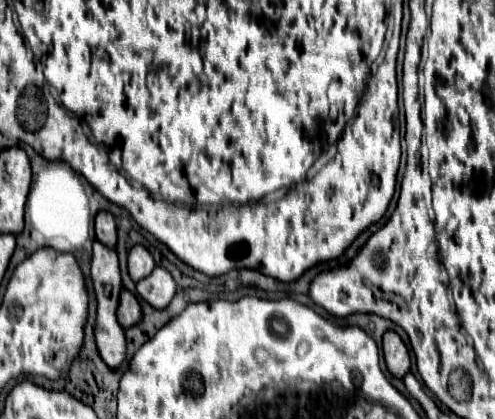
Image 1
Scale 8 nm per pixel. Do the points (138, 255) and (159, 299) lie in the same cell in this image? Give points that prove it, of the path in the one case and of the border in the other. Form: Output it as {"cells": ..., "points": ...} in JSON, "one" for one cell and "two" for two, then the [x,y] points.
{"cells":"two","points":[[136,282],[140,281],[140,279],[143,279],[144,277],[148,277],[148,275],[152,273],[152,271],[155,269],[155,266]]}

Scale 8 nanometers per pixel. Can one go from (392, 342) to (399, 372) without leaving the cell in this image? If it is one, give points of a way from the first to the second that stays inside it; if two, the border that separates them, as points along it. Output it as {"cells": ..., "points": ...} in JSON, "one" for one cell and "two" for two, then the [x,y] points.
{"cells":"one","points":[[390,357]]}

